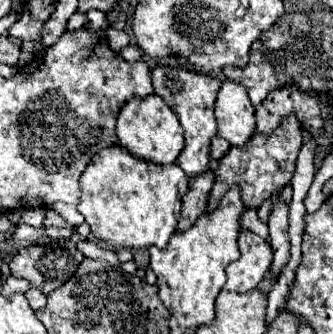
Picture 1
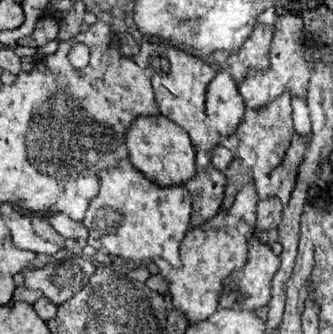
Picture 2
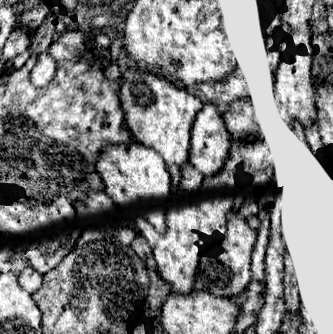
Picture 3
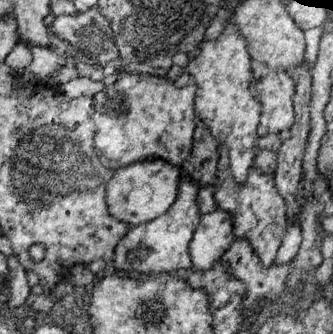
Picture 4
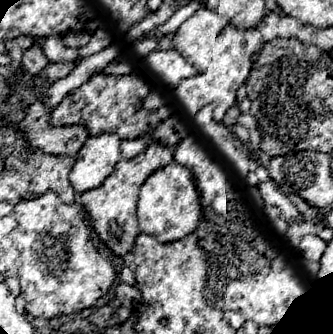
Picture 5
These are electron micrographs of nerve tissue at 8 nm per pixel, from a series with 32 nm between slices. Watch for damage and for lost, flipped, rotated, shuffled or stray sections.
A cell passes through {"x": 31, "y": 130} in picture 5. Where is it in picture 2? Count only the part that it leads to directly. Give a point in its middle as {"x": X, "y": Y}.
{"x": 289, "y": 72}

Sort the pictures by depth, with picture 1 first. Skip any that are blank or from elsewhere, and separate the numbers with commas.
1, 5, 4, 2, 3

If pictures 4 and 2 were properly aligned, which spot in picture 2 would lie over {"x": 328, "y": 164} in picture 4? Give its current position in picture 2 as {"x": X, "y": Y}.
{"x": 312, "y": 212}

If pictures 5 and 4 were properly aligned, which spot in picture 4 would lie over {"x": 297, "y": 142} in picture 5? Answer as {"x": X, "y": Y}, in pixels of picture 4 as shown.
{"x": 119, "y": 29}

